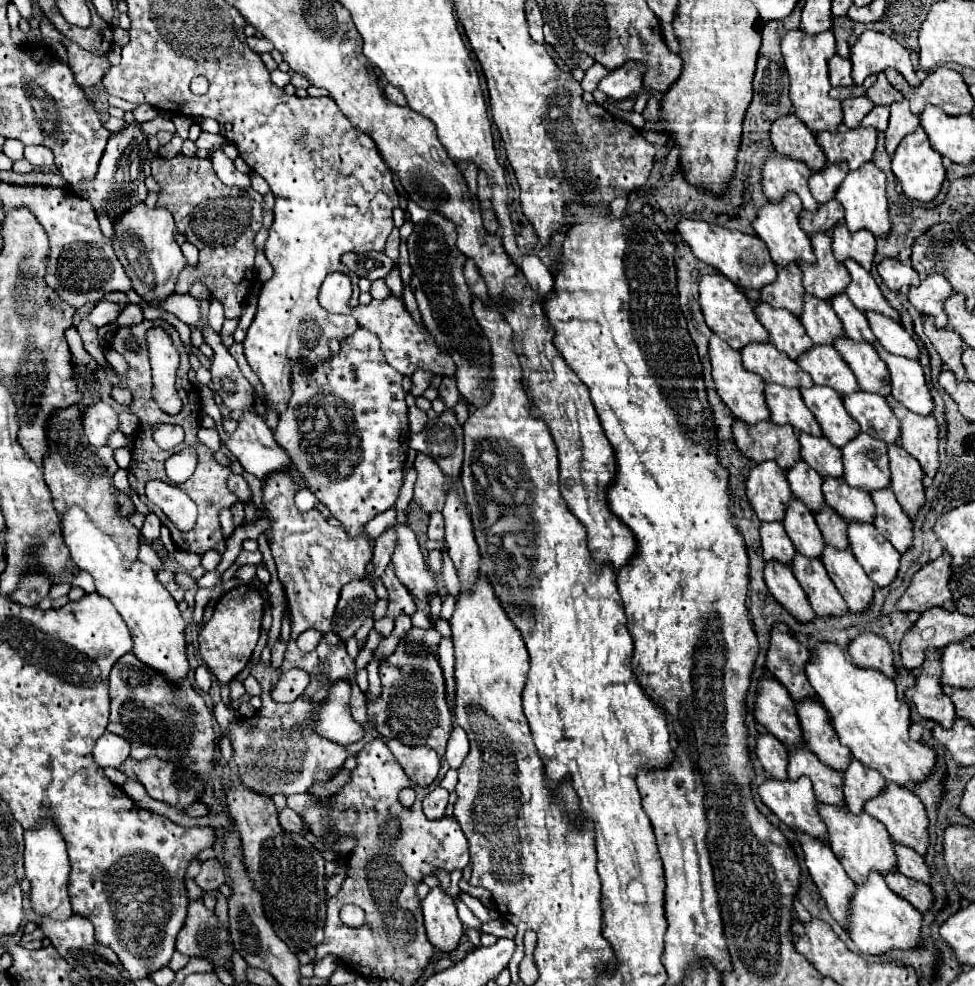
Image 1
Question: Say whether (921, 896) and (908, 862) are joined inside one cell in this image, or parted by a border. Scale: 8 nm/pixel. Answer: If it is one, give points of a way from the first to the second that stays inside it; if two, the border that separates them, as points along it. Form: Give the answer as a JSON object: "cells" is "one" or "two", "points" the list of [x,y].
{"cells":"two","points":[[898,872],[901,872],[903,875],[905,875],[905,877],[908,877],[913,881],[924,883],[925,885],[929,886]]}

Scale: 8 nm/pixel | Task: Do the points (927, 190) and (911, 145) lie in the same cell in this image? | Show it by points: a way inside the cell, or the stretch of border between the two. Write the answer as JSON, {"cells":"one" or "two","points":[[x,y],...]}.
{"cells":"one","points":[[926,192],[911,168]]}

